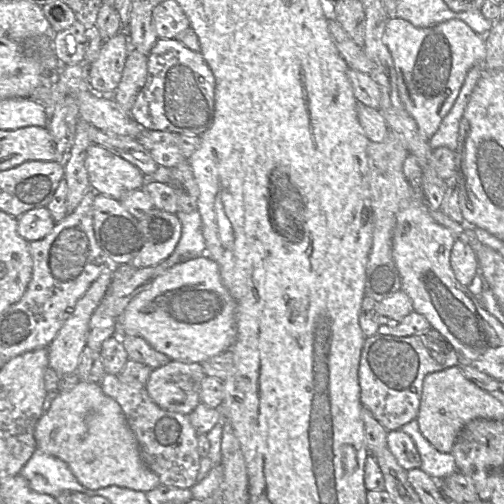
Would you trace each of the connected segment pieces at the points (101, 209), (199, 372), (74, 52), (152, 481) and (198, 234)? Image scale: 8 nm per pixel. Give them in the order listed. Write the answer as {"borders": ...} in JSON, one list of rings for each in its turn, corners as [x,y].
{"borders":[[[[96,193],[93,202],[94,234],[105,254],[113,261],[114,268],[130,263],[143,246],[143,233],[139,220],[115,199]]],[[[170,360],[151,371],[145,388],[160,408],[189,415],[201,402],[200,386],[205,376],[200,363]]],[[[76,20],[69,28],[53,33],[55,53],[64,65],[84,62],[85,30],[84,25]]],[[[79,381],[71,390],[58,392],[48,411],[37,421],[34,437],[38,449],[64,461],[78,482],[89,490],[117,486],[147,493],[161,485],[158,476],[144,463],[120,405],[104,394],[99,383]]],[[[198,210],[191,213],[175,213],[182,225],[182,234],[174,250],[182,260],[206,254],[206,242],[203,236],[202,218]]]]}

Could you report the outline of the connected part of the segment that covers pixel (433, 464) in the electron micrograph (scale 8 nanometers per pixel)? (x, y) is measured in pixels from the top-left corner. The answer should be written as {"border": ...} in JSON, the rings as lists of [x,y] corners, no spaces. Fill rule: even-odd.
{"border":[[[413,420],[401,427],[401,430],[408,434],[413,440],[420,458],[420,469],[431,478],[441,481],[453,473],[460,473],[454,457],[451,453],[437,451],[421,434],[416,420]]]}

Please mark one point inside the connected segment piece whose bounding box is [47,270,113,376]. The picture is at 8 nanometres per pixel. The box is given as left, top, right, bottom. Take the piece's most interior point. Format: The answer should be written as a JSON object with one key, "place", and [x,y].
{"place":[64,352]}

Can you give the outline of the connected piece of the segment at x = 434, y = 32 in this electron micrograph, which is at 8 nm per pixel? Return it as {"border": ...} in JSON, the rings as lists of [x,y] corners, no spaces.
{"border":[[[391,16],[386,24],[384,42],[392,55],[397,72],[400,99],[416,121],[421,135],[430,139],[452,109],[469,70],[477,64],[484,65],[487,56],[485,38],[459,19],[451,19],[428,28],[417,28],[404,19]]]}

